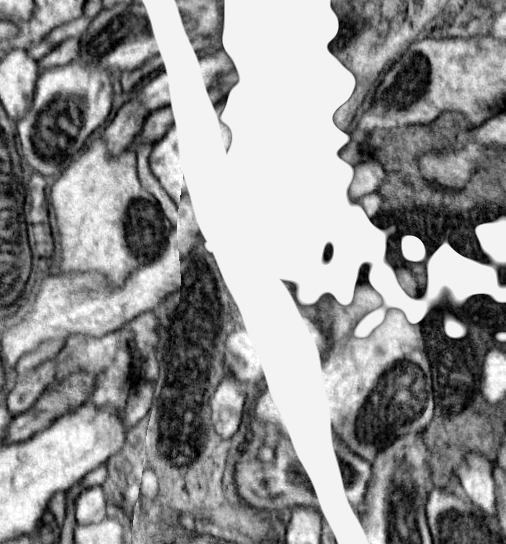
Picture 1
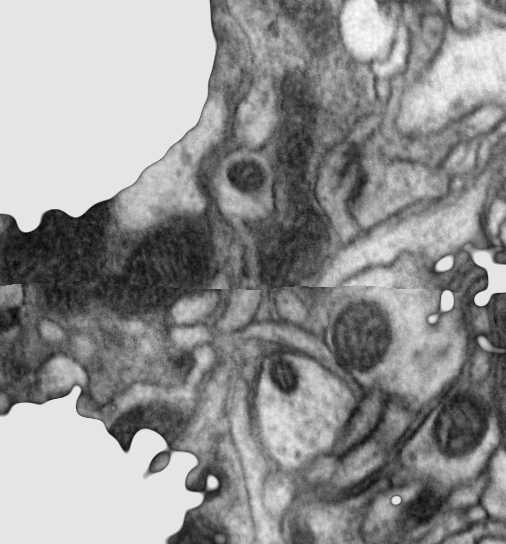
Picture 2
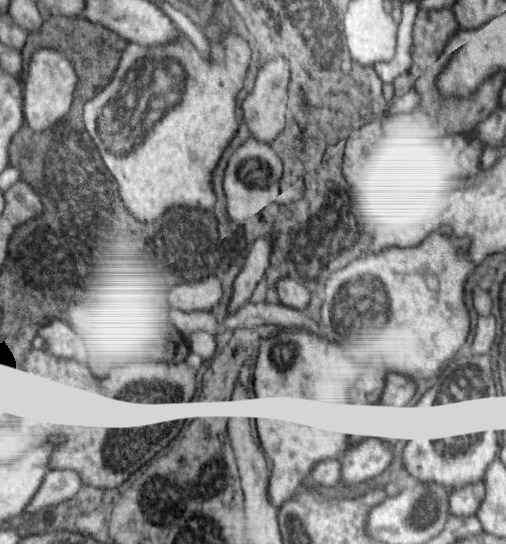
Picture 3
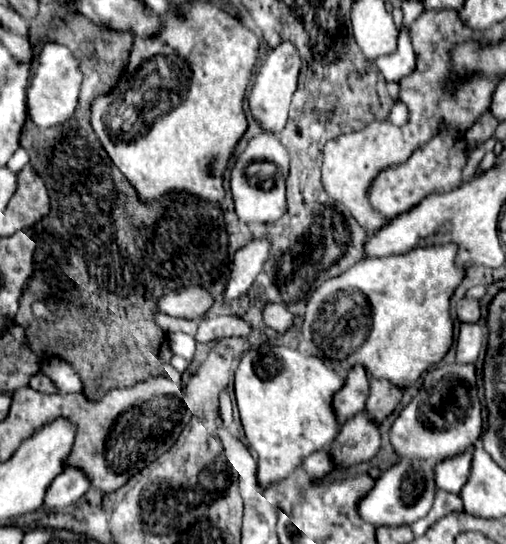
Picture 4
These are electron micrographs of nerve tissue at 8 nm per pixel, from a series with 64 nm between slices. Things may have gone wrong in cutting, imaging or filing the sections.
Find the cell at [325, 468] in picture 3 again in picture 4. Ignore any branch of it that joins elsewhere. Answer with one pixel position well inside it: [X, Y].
[318, 465]

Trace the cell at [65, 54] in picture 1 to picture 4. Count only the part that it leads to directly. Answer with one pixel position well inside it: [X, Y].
[451, 475]

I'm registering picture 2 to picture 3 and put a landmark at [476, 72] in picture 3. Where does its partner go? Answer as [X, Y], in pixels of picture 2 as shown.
[447, 97]

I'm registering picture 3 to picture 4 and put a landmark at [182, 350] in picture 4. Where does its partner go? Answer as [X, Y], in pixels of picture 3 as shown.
[202, 345]

